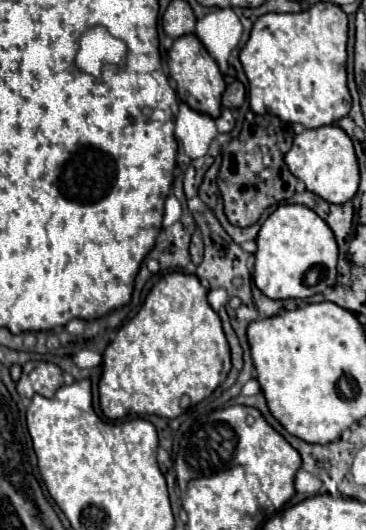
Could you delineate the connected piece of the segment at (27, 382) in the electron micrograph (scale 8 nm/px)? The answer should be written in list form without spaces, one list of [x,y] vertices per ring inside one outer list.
[[[26,362],[22,366],[22,376],[16,384],[20,396],[30,398],[32,394],[40,394],[44,398],[52,398],[52,394],[62,386],[62,370],[50,362]]]

